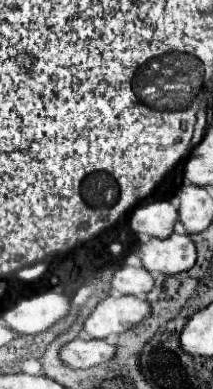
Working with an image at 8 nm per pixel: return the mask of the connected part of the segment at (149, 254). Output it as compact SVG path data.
M171 234L167 238L151 238L137 246L143 268L151 274L179 274L195 264L195 244L187 234Z

